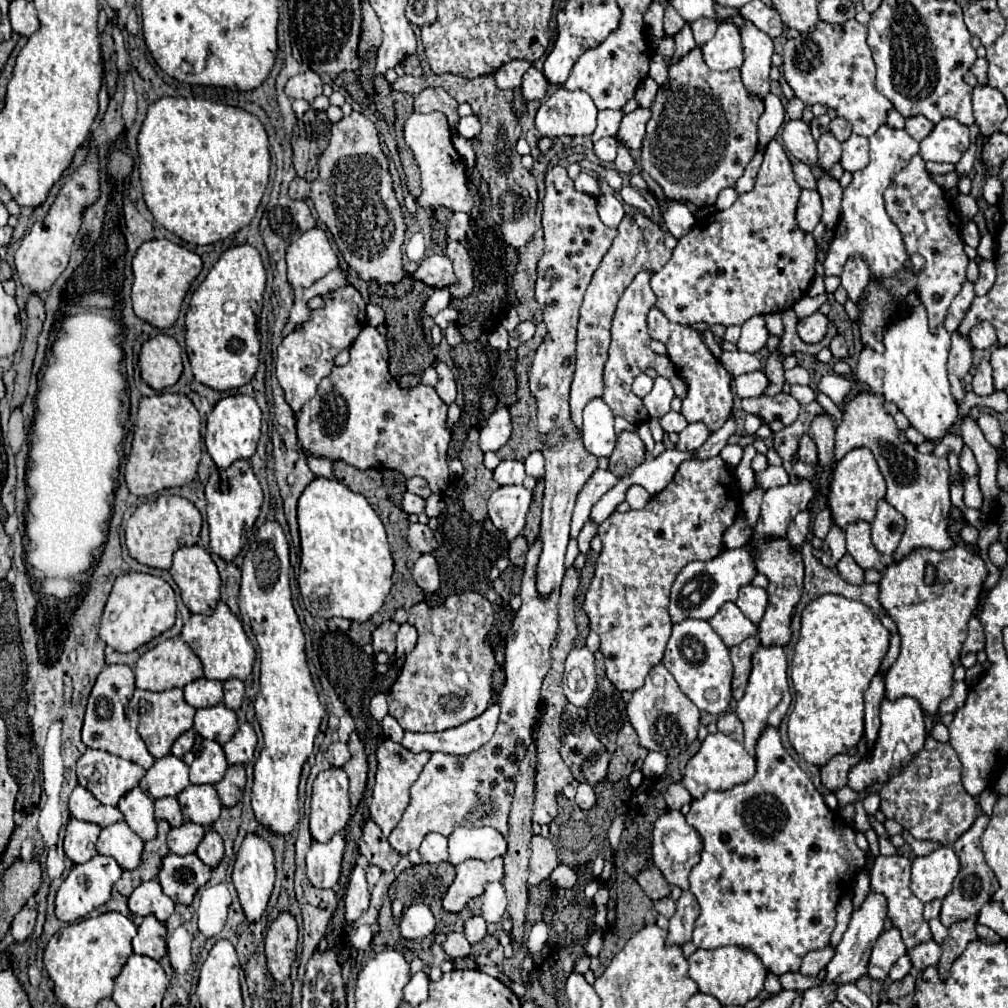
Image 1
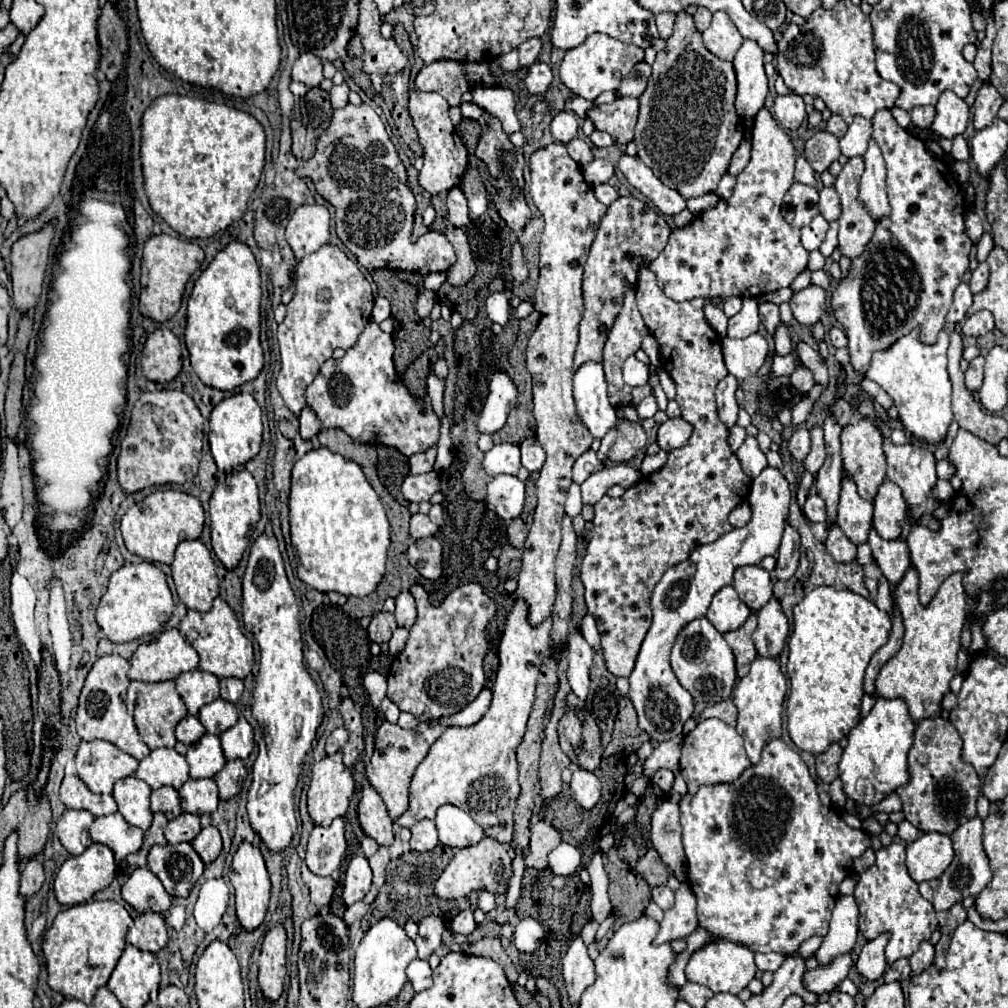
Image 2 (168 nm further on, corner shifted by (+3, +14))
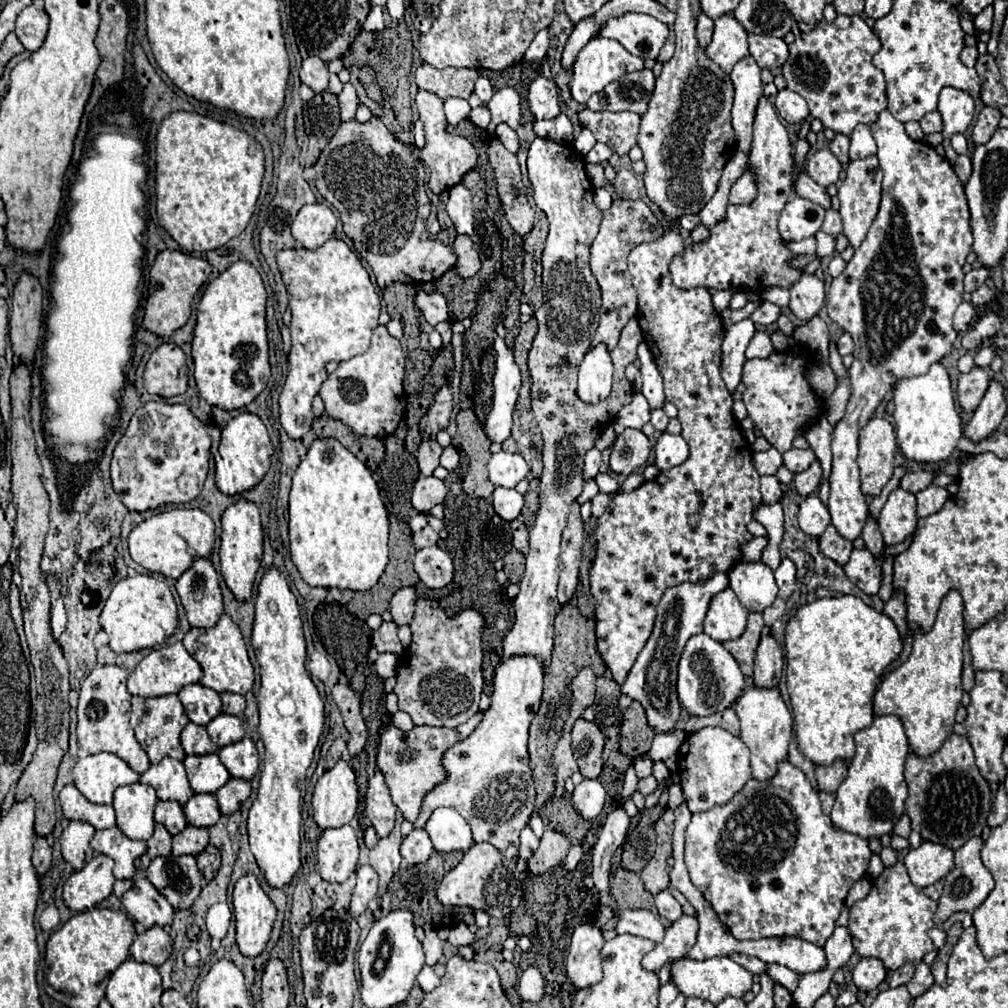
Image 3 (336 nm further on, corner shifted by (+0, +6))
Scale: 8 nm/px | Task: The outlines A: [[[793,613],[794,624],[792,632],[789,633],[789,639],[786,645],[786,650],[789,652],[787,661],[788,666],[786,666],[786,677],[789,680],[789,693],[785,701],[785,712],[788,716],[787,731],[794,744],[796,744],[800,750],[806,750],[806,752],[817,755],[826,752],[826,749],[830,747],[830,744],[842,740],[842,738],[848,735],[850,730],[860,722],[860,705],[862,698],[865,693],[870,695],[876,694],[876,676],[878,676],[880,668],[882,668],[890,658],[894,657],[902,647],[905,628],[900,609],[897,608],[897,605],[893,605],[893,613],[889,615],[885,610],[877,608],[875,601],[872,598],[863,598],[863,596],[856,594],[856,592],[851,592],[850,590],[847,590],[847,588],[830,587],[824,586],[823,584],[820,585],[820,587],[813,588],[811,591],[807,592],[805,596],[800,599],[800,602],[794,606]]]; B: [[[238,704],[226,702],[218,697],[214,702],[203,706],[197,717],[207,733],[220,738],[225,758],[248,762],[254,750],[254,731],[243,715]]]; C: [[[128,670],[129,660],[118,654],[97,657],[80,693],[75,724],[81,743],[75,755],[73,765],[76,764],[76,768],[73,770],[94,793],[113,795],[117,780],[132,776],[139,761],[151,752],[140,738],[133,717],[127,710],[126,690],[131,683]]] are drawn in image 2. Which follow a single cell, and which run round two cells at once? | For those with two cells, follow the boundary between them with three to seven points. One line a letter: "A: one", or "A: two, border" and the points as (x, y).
A: two, border (891, 615), (888, 639), (871, 656), (867, 663), (863, 677), (863, 690), (865, 692)
B: two, border (239, 714), (235, 723), (219, 737)
C: two, border (81, 741), (106, 739), (138, 761)

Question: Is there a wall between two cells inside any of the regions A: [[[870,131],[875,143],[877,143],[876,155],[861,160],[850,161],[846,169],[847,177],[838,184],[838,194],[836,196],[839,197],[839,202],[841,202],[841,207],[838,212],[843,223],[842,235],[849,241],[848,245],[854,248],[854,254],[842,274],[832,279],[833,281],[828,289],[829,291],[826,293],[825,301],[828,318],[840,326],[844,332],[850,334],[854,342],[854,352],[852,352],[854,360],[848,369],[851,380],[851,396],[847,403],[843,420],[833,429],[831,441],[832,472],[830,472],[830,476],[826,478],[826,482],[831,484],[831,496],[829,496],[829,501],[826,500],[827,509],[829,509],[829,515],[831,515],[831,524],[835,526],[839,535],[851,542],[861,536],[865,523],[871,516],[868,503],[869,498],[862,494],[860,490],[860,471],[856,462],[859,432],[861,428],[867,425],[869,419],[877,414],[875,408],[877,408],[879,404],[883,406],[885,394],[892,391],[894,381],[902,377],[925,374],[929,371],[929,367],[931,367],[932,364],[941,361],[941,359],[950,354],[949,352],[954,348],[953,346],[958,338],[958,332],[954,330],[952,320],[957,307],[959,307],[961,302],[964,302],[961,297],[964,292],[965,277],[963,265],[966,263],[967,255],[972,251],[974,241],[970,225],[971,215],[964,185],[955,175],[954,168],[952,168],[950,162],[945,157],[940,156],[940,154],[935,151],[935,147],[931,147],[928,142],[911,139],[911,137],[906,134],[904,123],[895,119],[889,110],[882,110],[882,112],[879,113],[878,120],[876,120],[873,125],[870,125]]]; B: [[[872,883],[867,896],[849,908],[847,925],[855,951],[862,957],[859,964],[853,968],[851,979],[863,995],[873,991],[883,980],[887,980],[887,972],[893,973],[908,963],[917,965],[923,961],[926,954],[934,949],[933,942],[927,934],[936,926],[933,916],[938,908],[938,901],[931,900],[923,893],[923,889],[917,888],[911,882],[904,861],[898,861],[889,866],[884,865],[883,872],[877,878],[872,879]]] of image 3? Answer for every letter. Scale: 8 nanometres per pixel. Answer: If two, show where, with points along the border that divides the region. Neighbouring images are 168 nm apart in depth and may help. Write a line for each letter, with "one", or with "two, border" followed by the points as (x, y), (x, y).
A: two, border (875, 155), (881, 171), (879, 207), (862, 242), (854, 249)
B: two, border (862, 957), (877, 957), (888, 971)

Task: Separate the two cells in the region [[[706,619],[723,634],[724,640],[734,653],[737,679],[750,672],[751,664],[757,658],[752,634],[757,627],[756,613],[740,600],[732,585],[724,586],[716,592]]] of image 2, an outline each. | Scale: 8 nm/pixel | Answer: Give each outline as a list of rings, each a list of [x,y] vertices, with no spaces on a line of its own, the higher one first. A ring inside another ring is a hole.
[[[728,585],[720,588],[714,595],[706,619],[724,635],[725,632],[738,630],[743,626],[749,614],[751,610],[740,600],[732,585]]]
[[[751,611],[743,626],[738,630],[725,632],[723,635],[724,640],[730,645],[732,653],[734,653],[738,680],[748,675],[752,662],[757,658],[756,647],[754,647],[751,638],[756,627],[756,613]]]

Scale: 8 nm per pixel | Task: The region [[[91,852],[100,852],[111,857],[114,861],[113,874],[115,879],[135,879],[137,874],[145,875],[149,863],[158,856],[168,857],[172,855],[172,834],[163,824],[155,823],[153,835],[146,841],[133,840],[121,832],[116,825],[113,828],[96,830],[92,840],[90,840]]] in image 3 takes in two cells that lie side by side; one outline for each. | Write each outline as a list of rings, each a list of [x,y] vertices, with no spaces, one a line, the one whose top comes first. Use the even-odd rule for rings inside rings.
[[[155,823],[153,835],[146,840],[147,850],[136,861],[136,871],[139,875],[145,875],[149,863],[158,856],[168,857],[172,855],[172,834],[163,824]]]
[[[116,825],[113,828],[96,830],[90,840],[91,852],[100,852],[114,861],[115,879],[135,879],[136,861],[146,852],[146,841],[133,840],[121,832]]]

